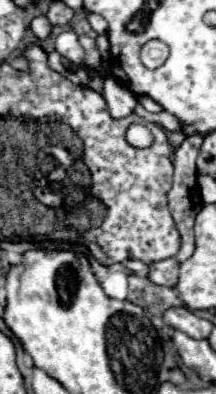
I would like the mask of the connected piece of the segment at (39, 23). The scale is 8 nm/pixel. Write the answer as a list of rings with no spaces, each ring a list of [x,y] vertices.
[[[38,16],[38,18],[34,18],[32,20],[32,32],[40,38],[40,40],[44,40],[50,32],[52,32],[52,26],[48,24],[48,20],[46,20],[46,16]]]

